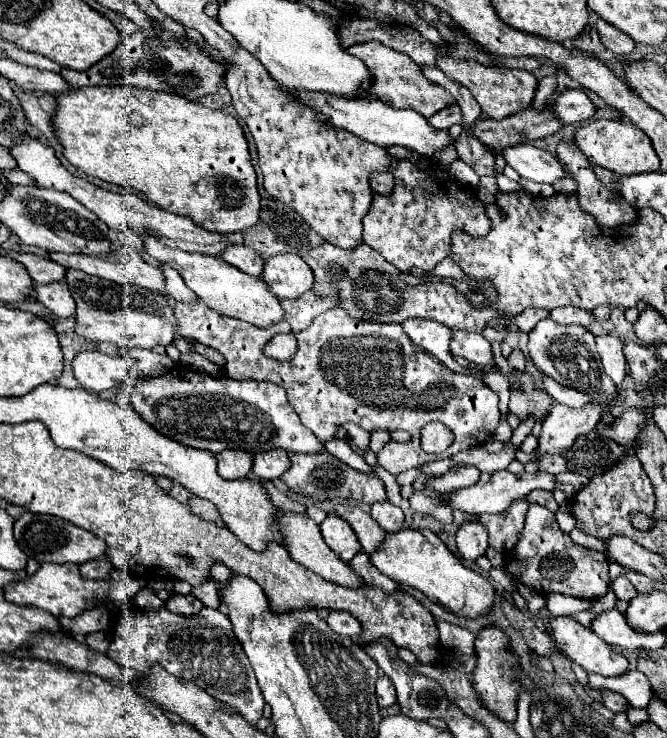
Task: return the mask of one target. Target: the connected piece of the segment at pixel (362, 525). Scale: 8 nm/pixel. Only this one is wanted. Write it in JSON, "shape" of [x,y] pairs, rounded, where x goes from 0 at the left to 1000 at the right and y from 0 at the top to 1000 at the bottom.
{"shape":[[[504,683],[501,696],[516,702],[528,713],[546,748],[552,748],[552,751],[564,748],[564,743],[570,740],[570,732],[576,732],[579,721],[558,705],[558,699],[552,694],[546,694],[543,688],[537,688],[531,683]]]}

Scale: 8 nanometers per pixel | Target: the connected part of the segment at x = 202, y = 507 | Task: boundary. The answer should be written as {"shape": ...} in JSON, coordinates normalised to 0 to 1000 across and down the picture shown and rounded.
{"shape":[[[282,675],[282,686],[285,691],[300,699],[303,705],[312,705],[312,707],[321,707],[321,710],[330,710],[330,696],[324,696],[324,688],[318,688],[318,683],[312,683],[312,678],[303,678],[303,675]]]}

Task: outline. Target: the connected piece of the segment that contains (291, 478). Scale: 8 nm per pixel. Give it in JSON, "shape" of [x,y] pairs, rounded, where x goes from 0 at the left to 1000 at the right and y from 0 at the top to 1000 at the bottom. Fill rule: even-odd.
{"shape":[[[492,612],[477,615],[435,615],[435,637],[423,645],[429,659],[450,672],[474,672],[474,678],[495,678],[495,675],[531,675],[537,680],[561,683],[579,678],[576,653],[564,642],[537,640]]]}

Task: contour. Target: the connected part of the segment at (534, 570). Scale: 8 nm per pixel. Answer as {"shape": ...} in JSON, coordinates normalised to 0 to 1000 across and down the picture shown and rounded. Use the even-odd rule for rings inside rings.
{"shape":[[[795,683],[795,691],[789,696],[786,715],[780,718],[774,740],[759,748],[759,767],[756,767],[780,791],[810,802],[810,805],[828,805],[840,802],[849,808],[894,813],[903,810],[912,802],[912,759],[906,751],[867,740],[858,734],[858,729],[843,721],[834,710],[831,696],[822,688]]]}

